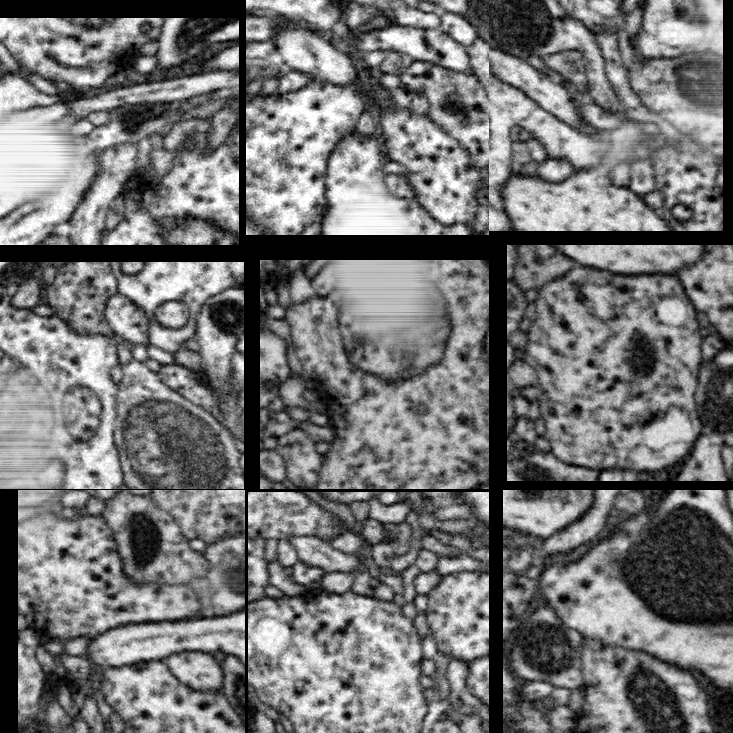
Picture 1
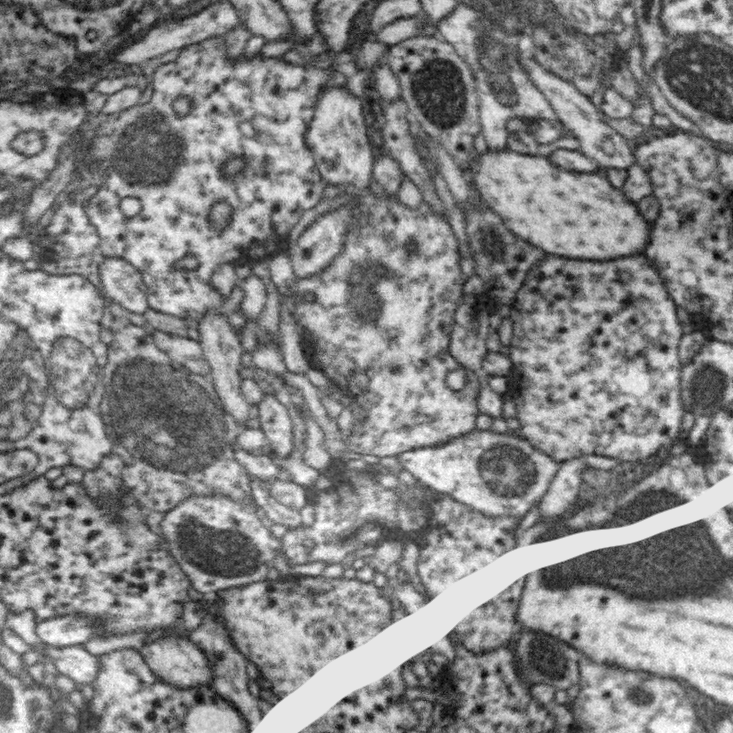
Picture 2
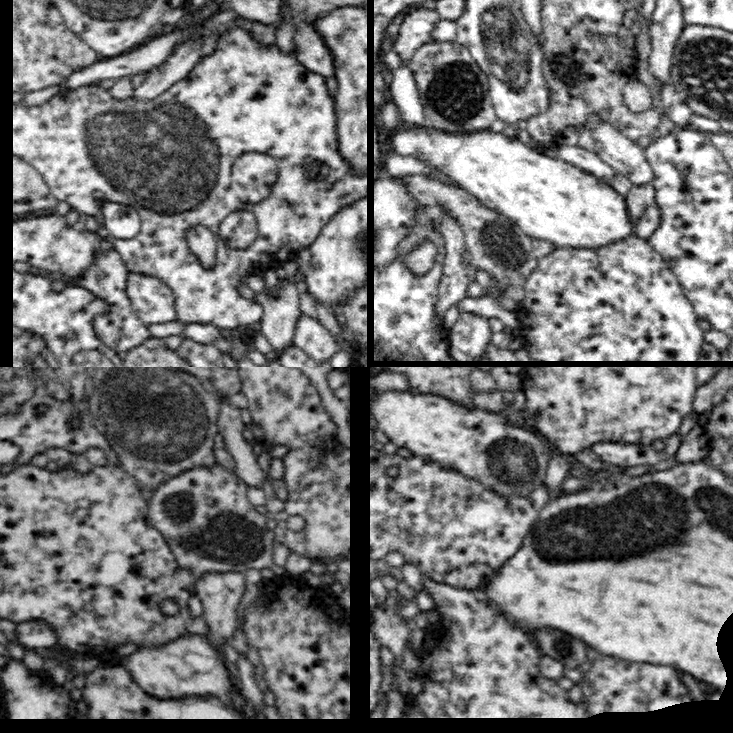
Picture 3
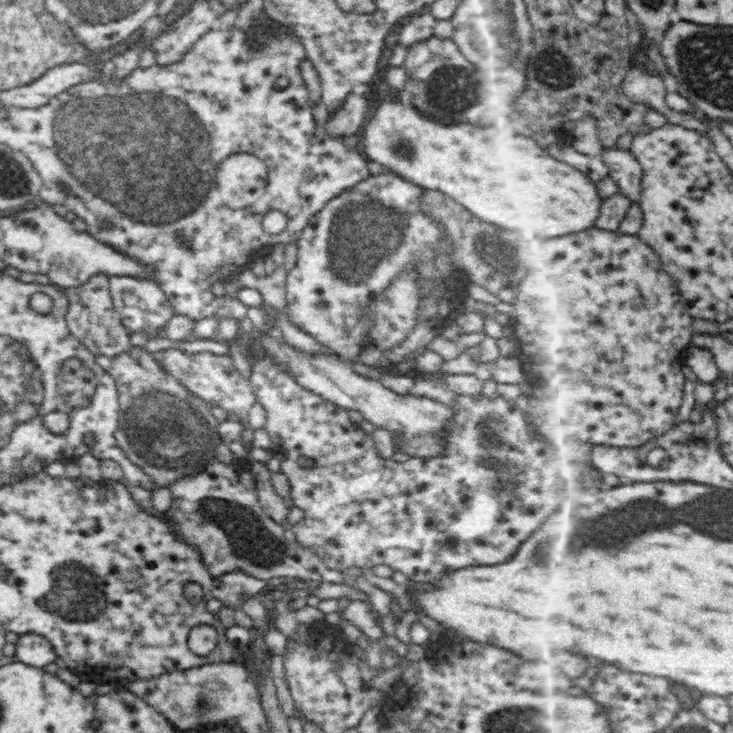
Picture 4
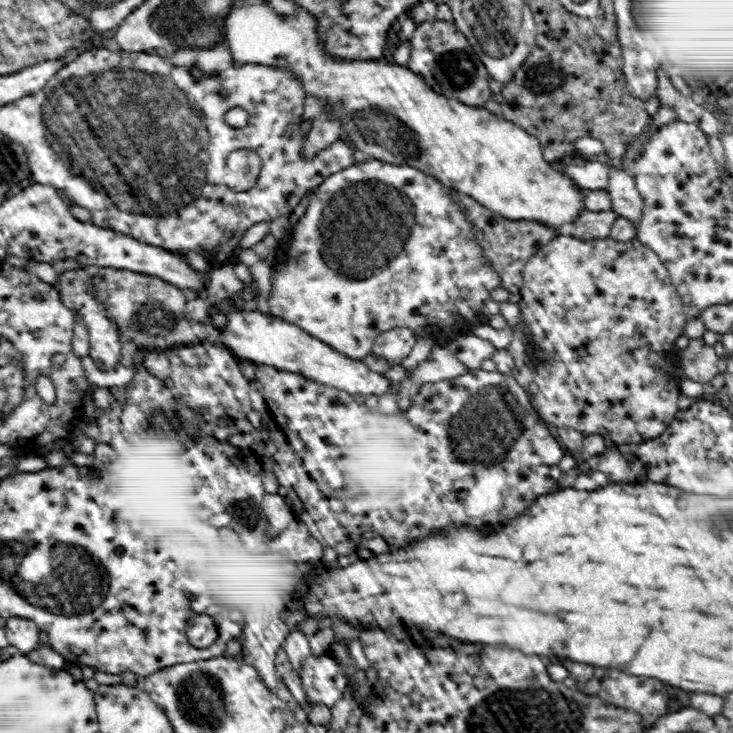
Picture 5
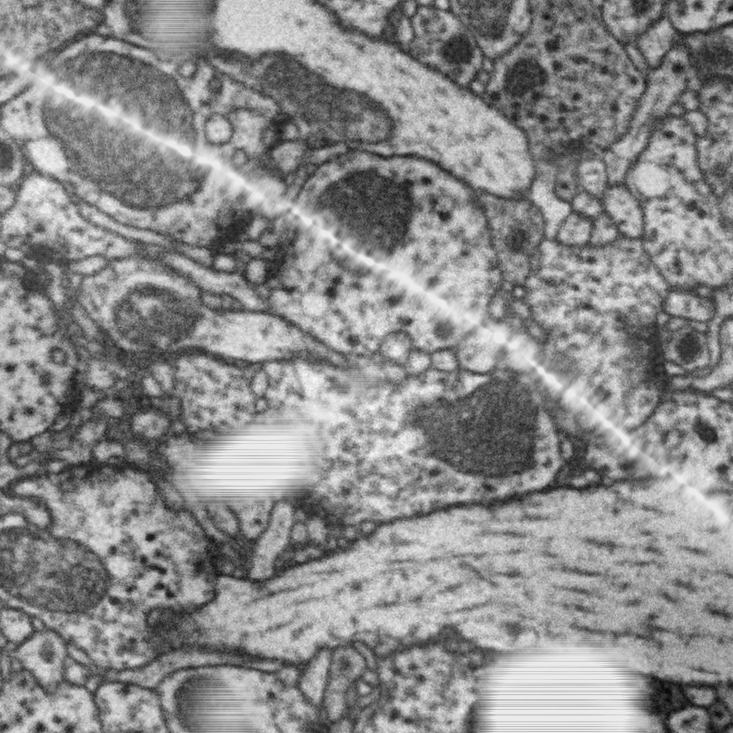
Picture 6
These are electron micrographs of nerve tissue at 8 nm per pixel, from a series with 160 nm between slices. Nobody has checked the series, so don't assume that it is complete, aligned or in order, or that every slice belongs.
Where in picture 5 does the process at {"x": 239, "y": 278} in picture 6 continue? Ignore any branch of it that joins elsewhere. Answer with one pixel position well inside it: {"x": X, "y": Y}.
{"x": 37, "y": 225}

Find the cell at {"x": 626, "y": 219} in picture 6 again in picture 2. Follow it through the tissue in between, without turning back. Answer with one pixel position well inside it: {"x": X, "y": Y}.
{"x": 599, "y": 141}

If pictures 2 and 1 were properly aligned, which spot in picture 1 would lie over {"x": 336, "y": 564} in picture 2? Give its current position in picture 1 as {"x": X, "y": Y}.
{"x": 346, "y": 580}

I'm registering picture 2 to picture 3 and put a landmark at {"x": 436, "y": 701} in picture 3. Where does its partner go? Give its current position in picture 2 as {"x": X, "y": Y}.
{"x": 442, "y": 732}

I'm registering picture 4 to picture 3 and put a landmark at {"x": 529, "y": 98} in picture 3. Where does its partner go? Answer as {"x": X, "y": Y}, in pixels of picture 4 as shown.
{"x": 520, "y": 98}

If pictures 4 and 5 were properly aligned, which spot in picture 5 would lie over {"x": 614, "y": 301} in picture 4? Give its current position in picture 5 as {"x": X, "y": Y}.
{"x": 615, "y": 307}

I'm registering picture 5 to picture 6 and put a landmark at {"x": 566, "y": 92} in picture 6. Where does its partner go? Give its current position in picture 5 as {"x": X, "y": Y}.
{"x": 572, "y": 96}

